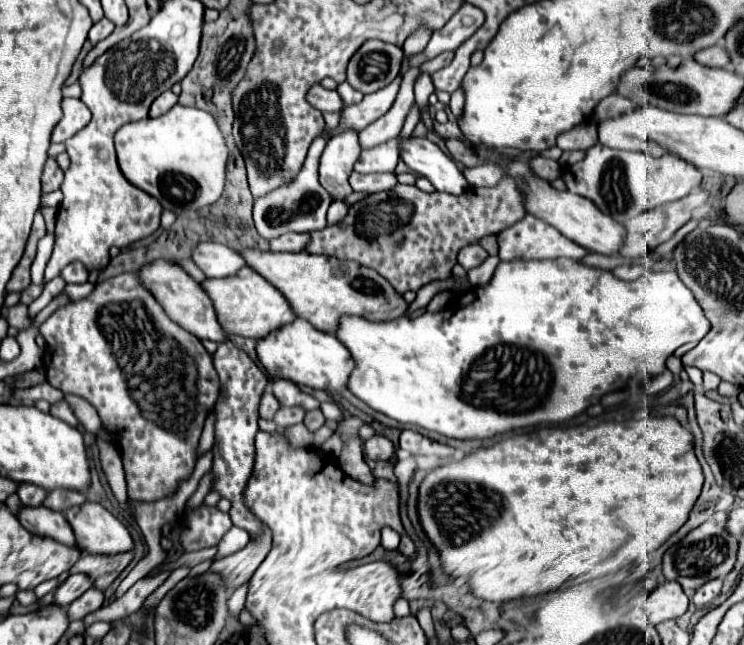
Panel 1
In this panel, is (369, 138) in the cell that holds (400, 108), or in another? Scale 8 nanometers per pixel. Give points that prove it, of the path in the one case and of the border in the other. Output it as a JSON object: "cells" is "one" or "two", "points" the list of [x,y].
{"cells":"one","points":[[381,135]]}

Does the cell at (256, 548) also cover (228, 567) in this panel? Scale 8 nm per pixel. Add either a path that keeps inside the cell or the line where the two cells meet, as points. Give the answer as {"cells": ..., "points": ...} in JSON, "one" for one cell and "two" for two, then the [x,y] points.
{"cells":"one","points":[[232,564]]}

